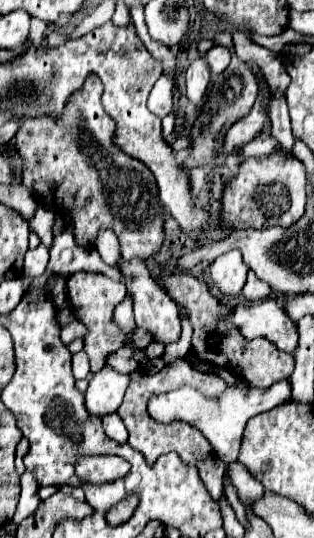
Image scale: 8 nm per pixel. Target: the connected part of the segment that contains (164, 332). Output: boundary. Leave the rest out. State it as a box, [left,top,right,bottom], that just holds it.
[118,258,180,344]

